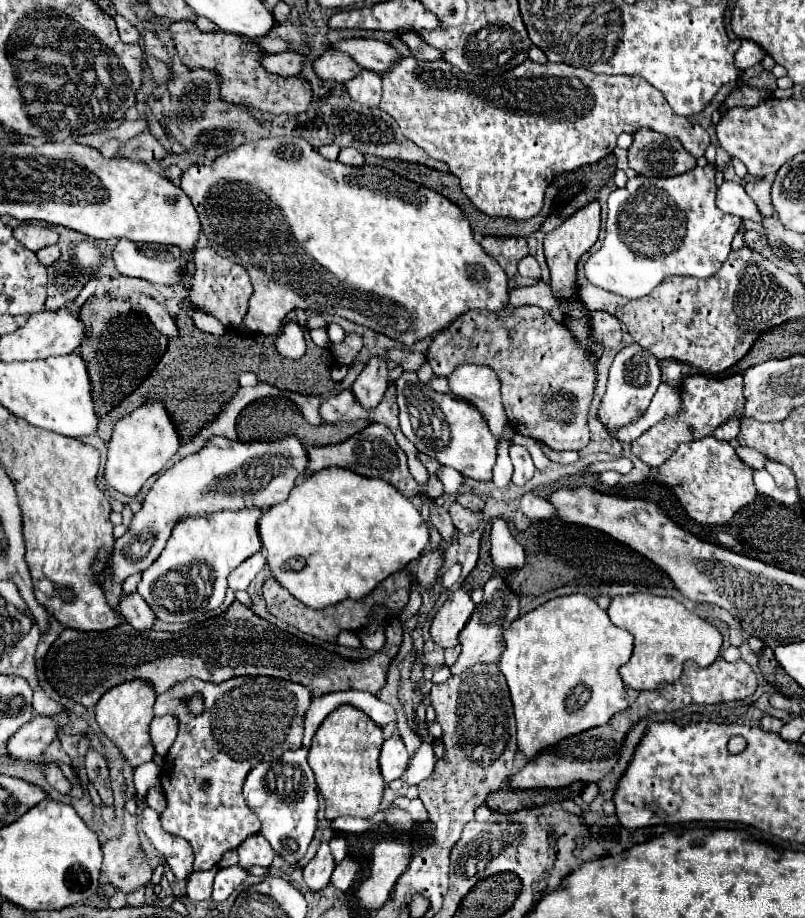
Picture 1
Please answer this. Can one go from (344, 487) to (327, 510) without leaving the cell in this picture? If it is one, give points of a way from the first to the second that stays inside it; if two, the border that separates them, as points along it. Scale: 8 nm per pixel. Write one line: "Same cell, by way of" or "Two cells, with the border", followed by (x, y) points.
Same cell, by way of (329, 496)

